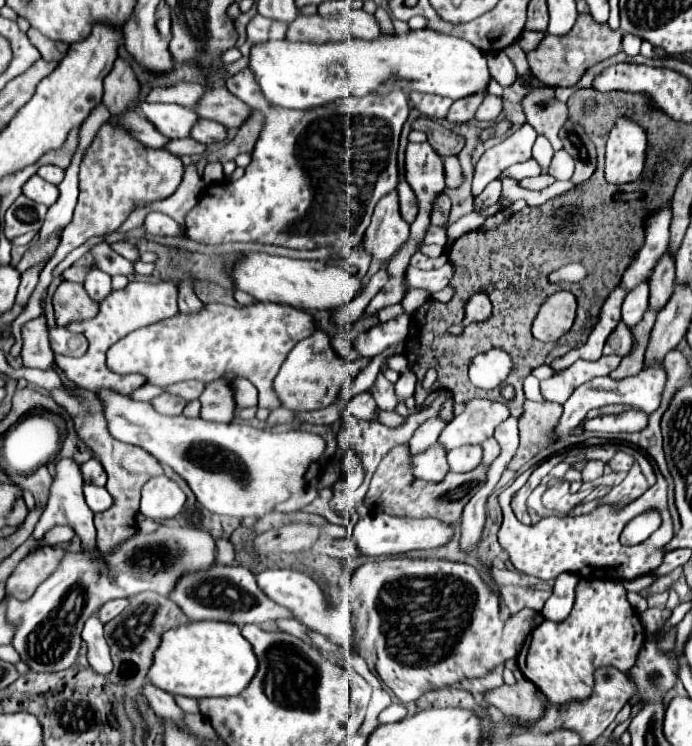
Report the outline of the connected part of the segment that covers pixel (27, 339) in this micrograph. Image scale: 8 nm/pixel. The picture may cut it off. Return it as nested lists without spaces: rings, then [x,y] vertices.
[[[44,313],[22,325],[22,361],[24,367],[50,369],[52,365],[52,349]]]

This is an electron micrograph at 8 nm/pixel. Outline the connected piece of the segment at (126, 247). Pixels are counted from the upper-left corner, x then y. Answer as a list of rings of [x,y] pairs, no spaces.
[[[116,241],[116,243],[112,243],[112,249],[116,253],[120,253],[122,257],[126,257],[128,261],[132,261],[132,263],[136,263],[140,259],[138,247],[134,243],[130,243],[130,241]]]

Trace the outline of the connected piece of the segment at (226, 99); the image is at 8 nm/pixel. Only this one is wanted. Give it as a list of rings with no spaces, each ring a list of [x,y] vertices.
[[[214,87],[206,91],[194,109],[202,119],[214,119],[230,129],[238,129],[250,117],[252,111],[226,87]]]

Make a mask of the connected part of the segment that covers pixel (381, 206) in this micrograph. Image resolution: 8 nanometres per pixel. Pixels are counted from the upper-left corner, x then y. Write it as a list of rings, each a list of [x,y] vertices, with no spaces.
[[[392,191],[376,205],[362,247],[372,259],[384,263],[406,243],[408,235],[410,225],[402,219],[398,211],[398,193]]]

